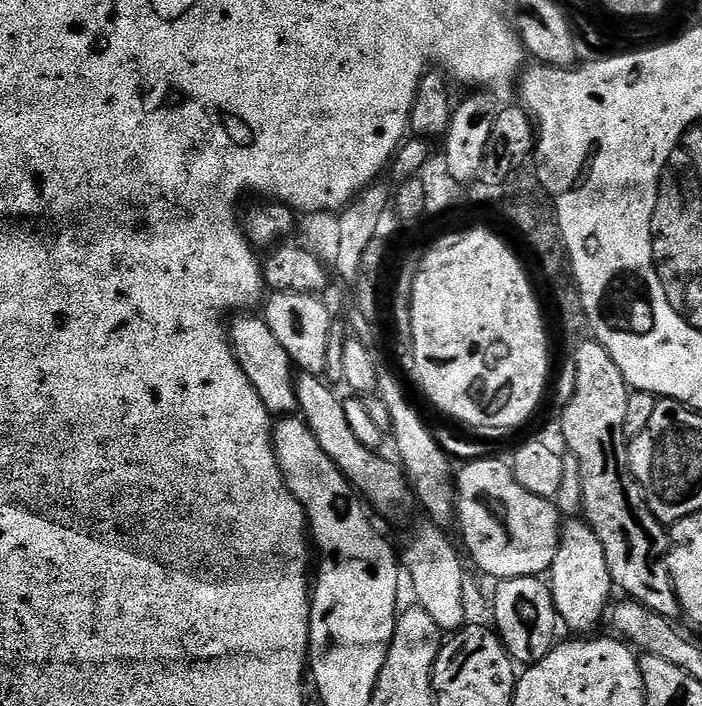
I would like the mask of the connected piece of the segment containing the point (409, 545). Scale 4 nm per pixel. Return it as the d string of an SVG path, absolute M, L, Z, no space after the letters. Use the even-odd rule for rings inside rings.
M425 523L425 528L416 528L412 537L402 548L402 560L406 565L406 576L412 579L412 592L416 595L415 603L434 622L438 622L441 633L451 634L457 628L463 628L464 617L464 568L460 565L461 553L447 540L445 533L435 524ZM405 560L405 561L404 561ZM408 563L408 568L407 564Z

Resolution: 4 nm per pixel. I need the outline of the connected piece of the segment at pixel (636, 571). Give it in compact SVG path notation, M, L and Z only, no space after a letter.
M587 339L577 346L572 356L576 385L560 420L567 451L578 460L581 472L582 516L601 539L613 585L621 588L625 597L675 621L682 609L666 567L670 536L664 533L667 532L665 525L648 508L644 491L628 465L630 440L624 435L624 423L630 389L614 358L595 339Z

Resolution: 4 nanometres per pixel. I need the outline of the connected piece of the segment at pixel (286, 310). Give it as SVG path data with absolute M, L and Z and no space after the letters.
M272 292L263 305L262 318L274 330L274 338L282 342L282 350L300 372L323 373L326 366L326 346L329 341L333 313L328 313L319 295L311 292Z

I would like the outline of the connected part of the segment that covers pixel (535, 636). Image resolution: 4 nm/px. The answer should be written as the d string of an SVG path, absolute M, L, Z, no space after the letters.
M519 576L518 578L499 581L495 587L496 589L492 592L492 616L496 619L494 628L504 643L508 655L520 666L536 664L542 658L546 658L546 654L552 651L558 640L556 637L558 617L549 585L540 576Z

